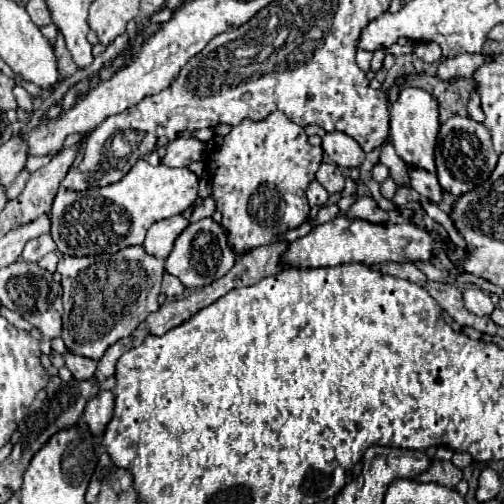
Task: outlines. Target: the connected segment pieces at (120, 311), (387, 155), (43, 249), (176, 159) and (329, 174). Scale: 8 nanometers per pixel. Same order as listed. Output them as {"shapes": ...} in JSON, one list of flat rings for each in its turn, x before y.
{"shapes":[[[138,245,126,247,114,255,60,257,58,273,62,275,64,303,62,339,68,351,98,361,110,345,132,335,138,323,158,309,164,259,148,255]],[[390,143,384,145,384,149,382,149,382,163,390,169,392,179,394,179,398,185,408,185,408,183,410,183,406,165,404,165,404,161,396,155,396,151,394,151,394,147,392,147]],[[46,233,46,235,40,235,40,237,36,237,36,239,32,239,32,241,26,243,24,253,22,253,22,259,24,259,24,261,30,261,30,263,36,263,40,257,52,253,54,249,56,249,56,243,54,243,52,237]],[[192,135,178,137,168,143,168,151,166,151,166,157,162,159,162,163,168,167,188,167,190,163,204,159,206,153,208,153,208,149,206,149,204,141,198,141]],[[322,163,316,171,316,181,328,191,328,193,340,193,344,189,344,177,338,165,334,163]]]}

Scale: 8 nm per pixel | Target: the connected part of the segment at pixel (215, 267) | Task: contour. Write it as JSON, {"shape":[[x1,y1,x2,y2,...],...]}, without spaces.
{"shape":[[200,219,196,223,190,223,176,237,174,249,166,259,166,271,170,275,178,277,184,287,198,289,198,287,210,285,212,281,220,279,222,275,226,275,232,269,234,261,236,261,236,255,226,241,226,233,224,233,222,225,216,223,214,219]]}

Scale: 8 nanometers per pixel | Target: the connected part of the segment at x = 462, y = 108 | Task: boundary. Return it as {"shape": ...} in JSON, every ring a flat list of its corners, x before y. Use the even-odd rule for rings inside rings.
{"shape":[[414,75,406,83,396,83,390,91,390,103,396,101,398,91,402,87,420,87,428,93,432,93,440,103,440,123,444,123,452,115,468,115,466,101,470,97,470,91,474,89,474,79,456,79,456,81,440,81,432,75]]}

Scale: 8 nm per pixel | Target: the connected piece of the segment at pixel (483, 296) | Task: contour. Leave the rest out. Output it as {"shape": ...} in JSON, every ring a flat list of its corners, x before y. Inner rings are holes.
{"shape":[[476,287,464,289,464,307,474,315,490,315,494,311,494,303,490,295]]}

